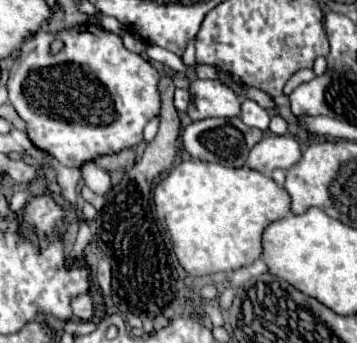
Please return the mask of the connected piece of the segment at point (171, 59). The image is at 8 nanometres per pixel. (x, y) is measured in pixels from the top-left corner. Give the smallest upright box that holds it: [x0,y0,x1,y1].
[146,44,196,79]

